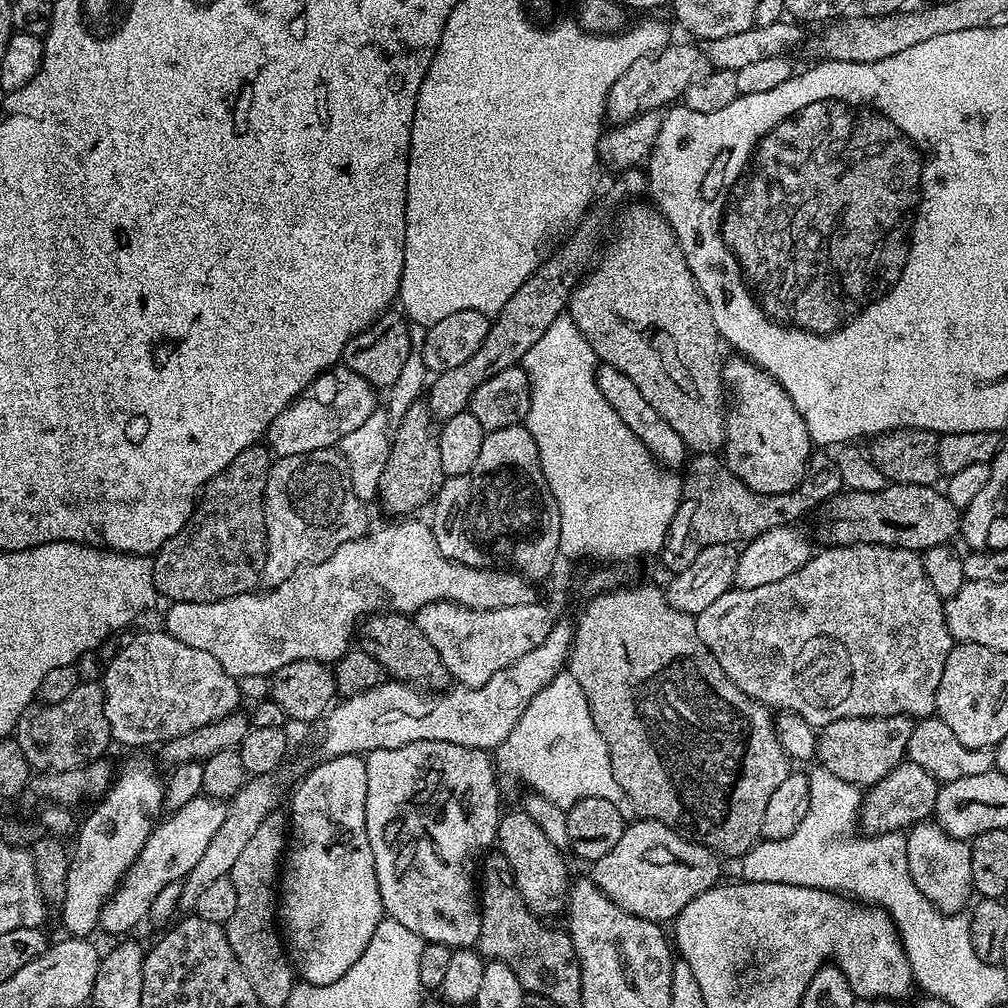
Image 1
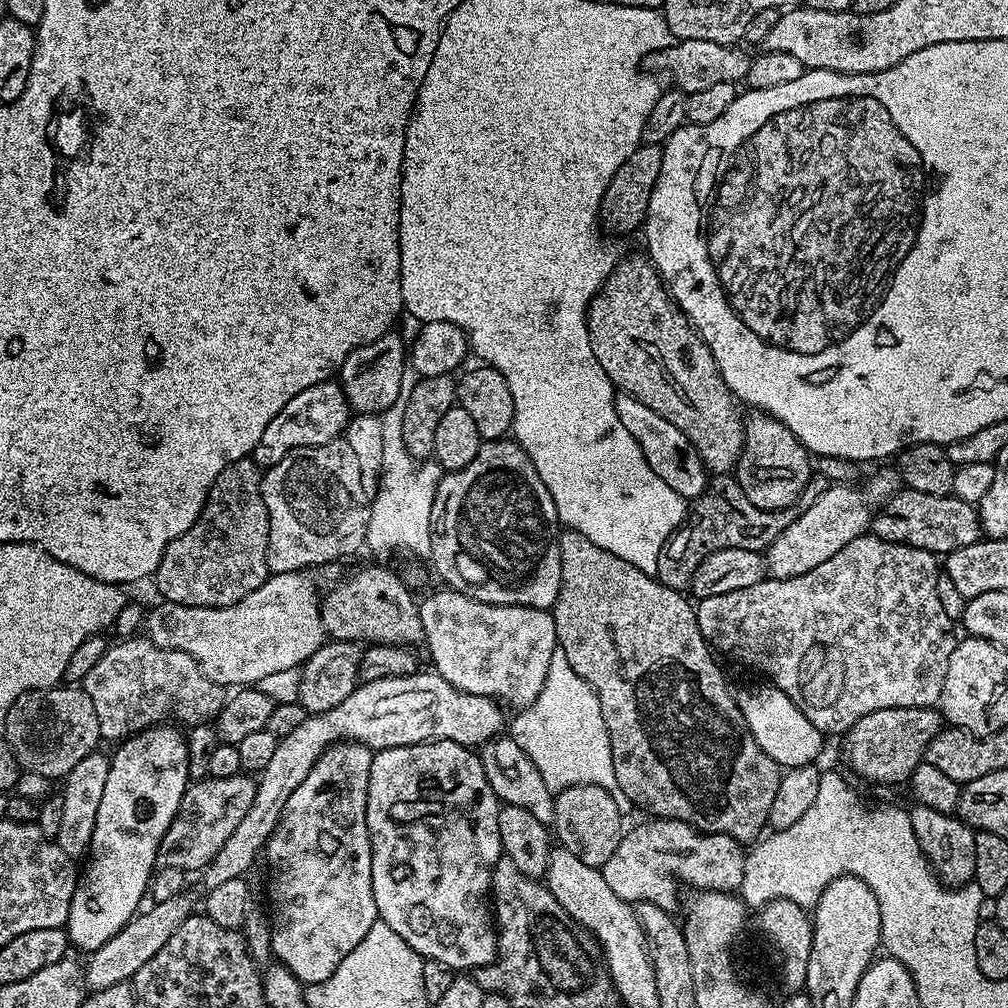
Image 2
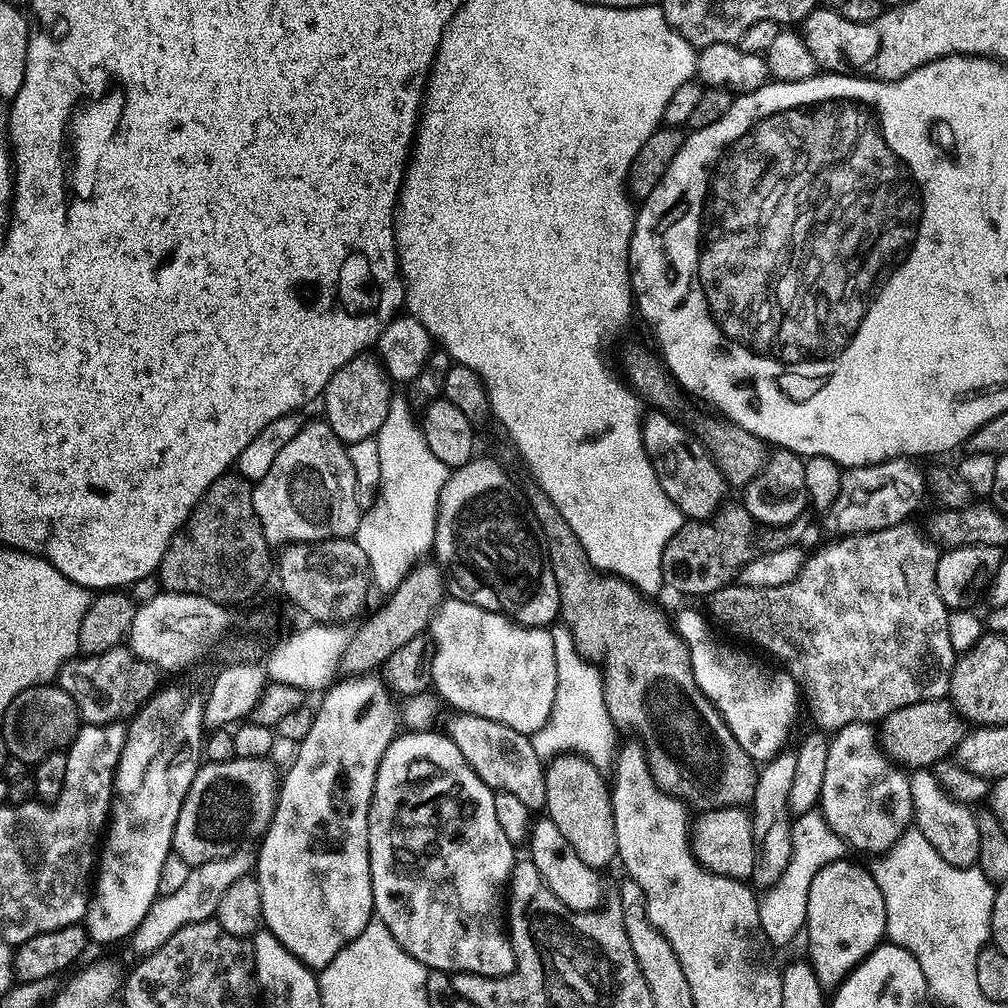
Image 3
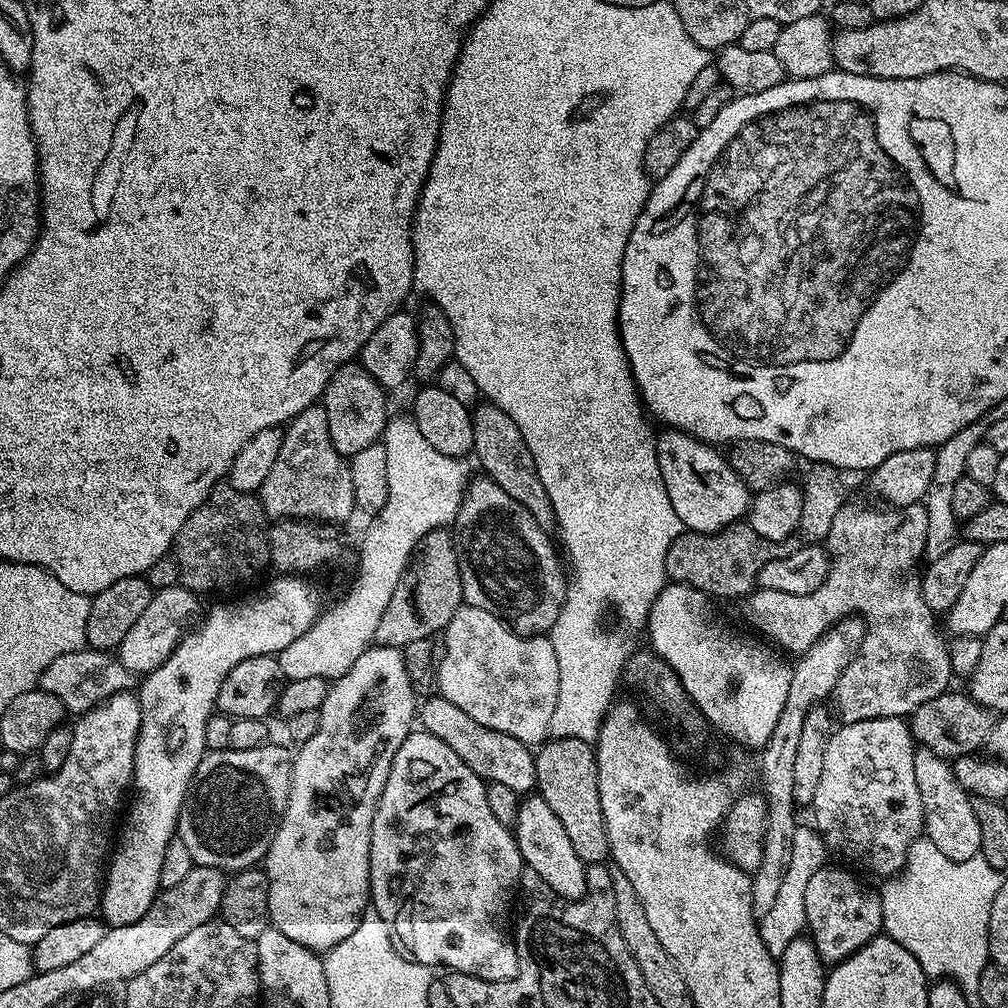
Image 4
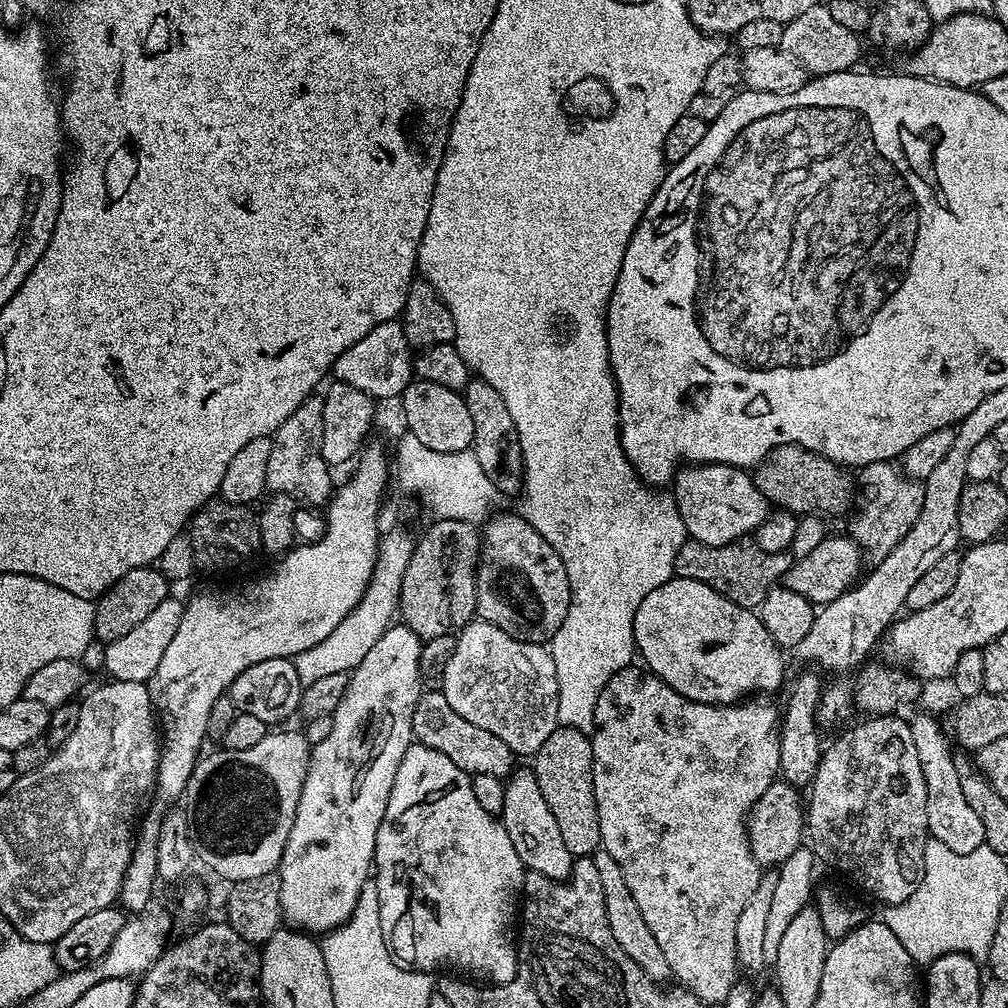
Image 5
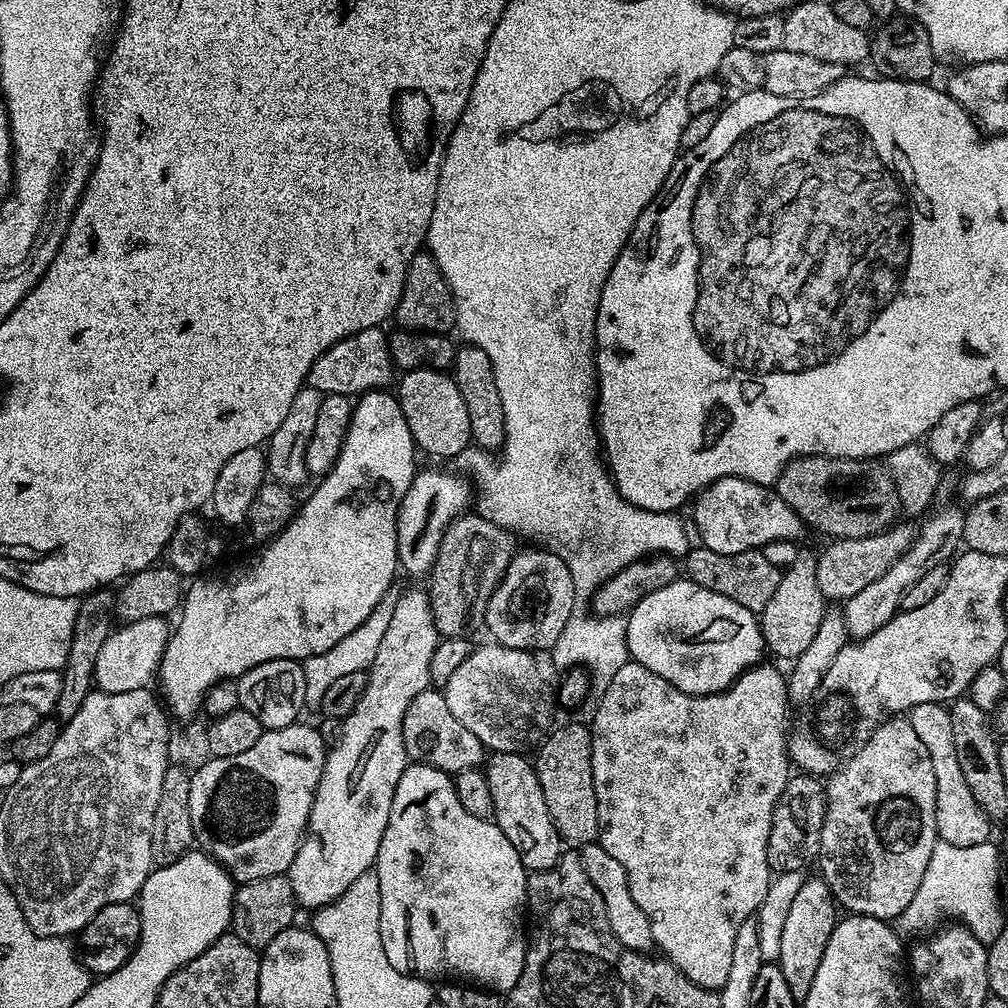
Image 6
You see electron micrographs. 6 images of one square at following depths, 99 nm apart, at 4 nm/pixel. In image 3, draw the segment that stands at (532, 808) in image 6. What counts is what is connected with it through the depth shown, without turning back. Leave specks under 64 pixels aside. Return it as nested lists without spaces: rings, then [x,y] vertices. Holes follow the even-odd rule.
[[[547,818],[537,819],[533,823],[526,841],[527,855],[538,866],[538,874],[546,882],[546,886],[554,893],[568,908],[579,912],[590,912],[601,907],[600,899],[604,896],[604,888],[600,885],[601,873],[595,868],[586,866],[582,858],[570,842],[558,831],[558,826]]]

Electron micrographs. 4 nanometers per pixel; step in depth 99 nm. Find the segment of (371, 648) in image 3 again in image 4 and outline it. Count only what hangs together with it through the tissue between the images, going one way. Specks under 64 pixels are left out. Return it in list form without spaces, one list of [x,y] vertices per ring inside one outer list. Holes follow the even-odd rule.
[[[447,527],[432,529],[417,543],[411,563],[395,587],[378,621],[375,643],[402,650],[410,642],[418,642],[418,638],[430,638],[443,633],[450,618],[454,618],[456,611],[462,607],[463,599],[453,533]]]

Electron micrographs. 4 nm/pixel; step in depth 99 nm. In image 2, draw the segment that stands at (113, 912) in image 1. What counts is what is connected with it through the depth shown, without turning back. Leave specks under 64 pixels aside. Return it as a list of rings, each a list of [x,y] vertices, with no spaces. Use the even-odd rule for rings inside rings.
[[[241,774],[230,778],[214,778],[208,776],[205,779],[189,783],[184,791],[182,802],[178,806],[178,814],[166,830],[162,841],[165,853],[180,848],[180,860],[178,867],[186,874],[199,873],[208,867],[218,850],[226,846],[226,838],[238,830],[238,822],[246,818],[250,810],[250,802],[254,802],[256,793],[256,780],[251,775]]]

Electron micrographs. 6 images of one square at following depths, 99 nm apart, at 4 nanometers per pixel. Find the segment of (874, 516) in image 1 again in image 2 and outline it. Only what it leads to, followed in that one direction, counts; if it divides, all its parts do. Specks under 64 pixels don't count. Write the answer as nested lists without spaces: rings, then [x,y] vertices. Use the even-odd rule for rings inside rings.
[[[904,486],[891,496],[872,520],[871,535],[886,542],[898,542],[933,554],[962,550],[982,538],[977,505],[962,502],[954,495],[922,494],[922,490]]]

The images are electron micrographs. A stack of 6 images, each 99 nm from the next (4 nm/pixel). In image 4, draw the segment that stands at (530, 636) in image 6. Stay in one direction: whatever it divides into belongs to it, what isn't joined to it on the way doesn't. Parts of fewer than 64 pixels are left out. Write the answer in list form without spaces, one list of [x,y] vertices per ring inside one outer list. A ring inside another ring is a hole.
[[[481,475],[479,479],[473,479],[465,487],[454,519],[456,561],[460,567],[463,603],[469,608],[494,614],[520,636],[551,633],[558,610],[562,610],[566,599],[566,572],[560,569],[561,557],[557,545],[548,541],[549,533],[534,522],[526,506],[514,502],[514,498],[510,498],[510,494],[506,494],[506,490],[502,490],[502,486],[498,486],[489,476]]]

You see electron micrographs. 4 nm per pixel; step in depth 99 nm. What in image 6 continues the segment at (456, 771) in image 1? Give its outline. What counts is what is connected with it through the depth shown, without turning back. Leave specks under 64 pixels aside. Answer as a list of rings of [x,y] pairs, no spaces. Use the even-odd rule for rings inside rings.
[[[412,762],[405,767],[402,778],[394,790],[394,802],[390,806],[390,822],[386,822],[386,834],[378,846],[374,871],[381,891],[381,938],[390,965],[402,975],[414,976],[418,980],[435,981],[435,976],[451,978],[456,982],[467,982],[496,994],[509,992],[522,978],[526,958],[526,901],[528,899],[528,872],[518,858],[518,850],[510,846],[510,838],[492,820],[483,820],[466,810],[456,793],[455,779],[449,773],[435,768],[433,764]]]

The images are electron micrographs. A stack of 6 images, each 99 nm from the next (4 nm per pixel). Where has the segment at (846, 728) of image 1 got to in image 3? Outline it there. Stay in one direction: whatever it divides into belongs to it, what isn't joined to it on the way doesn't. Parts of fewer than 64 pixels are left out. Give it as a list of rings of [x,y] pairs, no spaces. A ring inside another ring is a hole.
[[[930,699],[926,702],[902,706],[902,710],[894,710],[885,716],[878,728],[878,744],[893,764],[905,770],[928,770],[937,760],[945,759],[955,751],[965,731],[966,722],[949,699]]]

